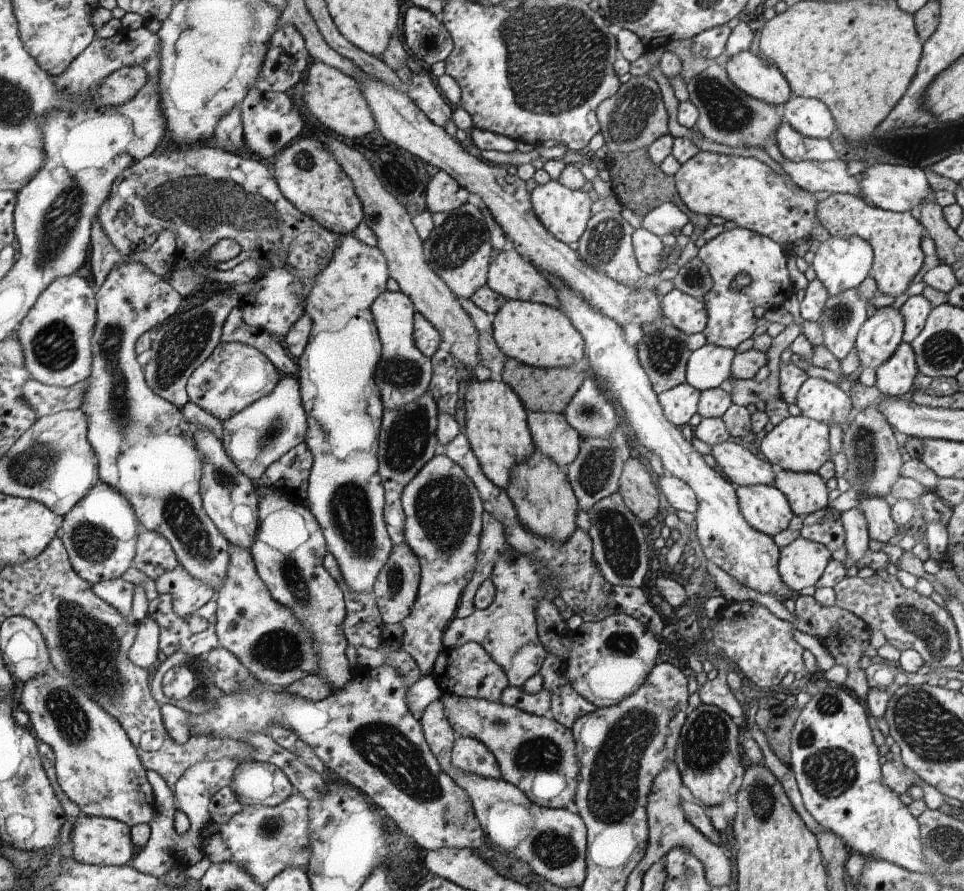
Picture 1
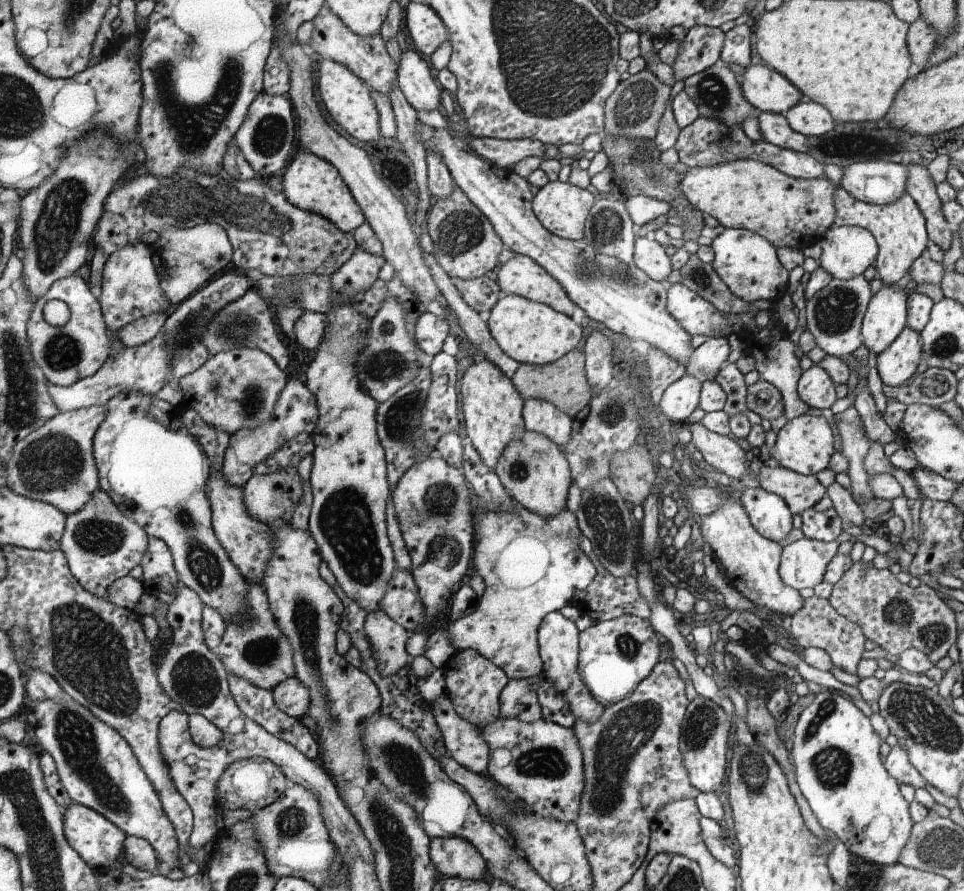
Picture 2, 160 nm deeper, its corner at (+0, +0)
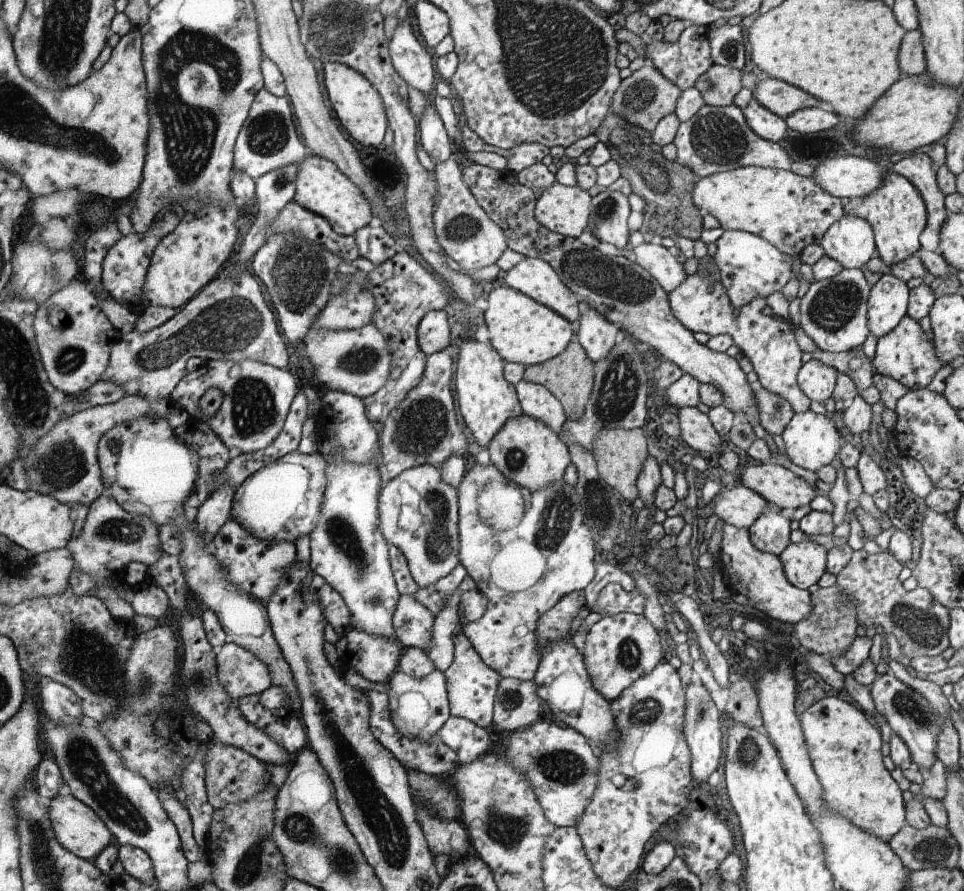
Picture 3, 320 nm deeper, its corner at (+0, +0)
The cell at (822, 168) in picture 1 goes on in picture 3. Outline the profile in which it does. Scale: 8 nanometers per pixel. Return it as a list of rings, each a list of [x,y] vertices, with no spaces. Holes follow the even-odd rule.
[[[735,105],[702,106],[693,118],[680,124],[673,143],[678,150],[676,161],[690,168],[700,179],[742,166],[769,167],[790,171],[793,164],[790,154],[779,143],[758,138],[752,132],[742,110]]]

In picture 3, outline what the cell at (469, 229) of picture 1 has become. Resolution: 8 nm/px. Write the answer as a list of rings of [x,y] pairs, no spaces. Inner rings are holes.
[[[452,158],[435,166],[438,190],[435,197],[433,226],[436,240],[450,258],[456,261],[467,274],[481,270],[492,264],[504,254],[506,238],[503,228],[492,222],[487,212],[480,207],[478,200],[471,194],[470,188],[464,183],[463,173]]]

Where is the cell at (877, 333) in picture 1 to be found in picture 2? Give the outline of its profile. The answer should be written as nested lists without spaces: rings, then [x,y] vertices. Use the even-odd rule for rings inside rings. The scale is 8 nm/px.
[[[884,285],[873,294],[861,327],[861,342],[880,355],[907,326],[907,294],[896,285]]]

